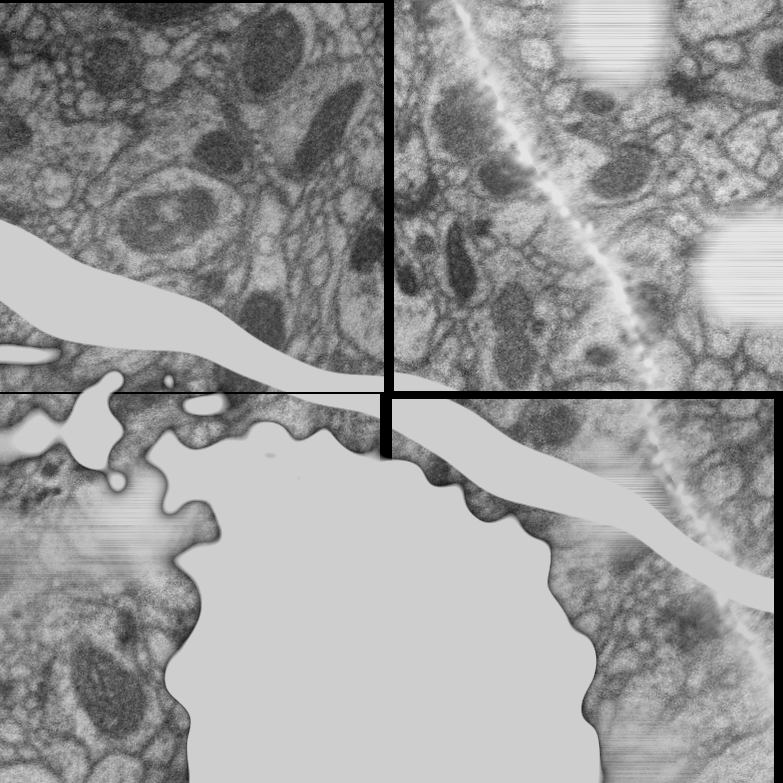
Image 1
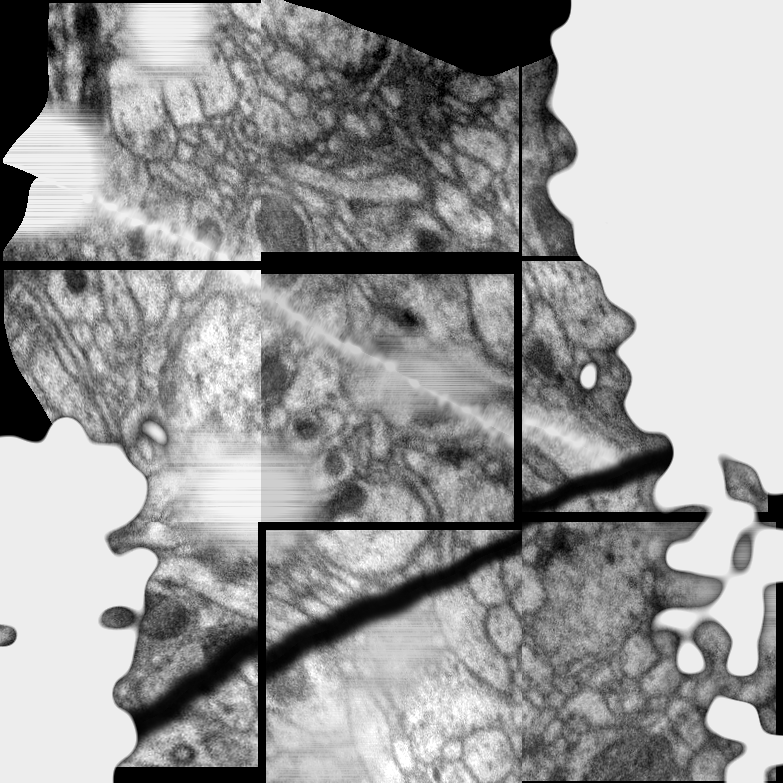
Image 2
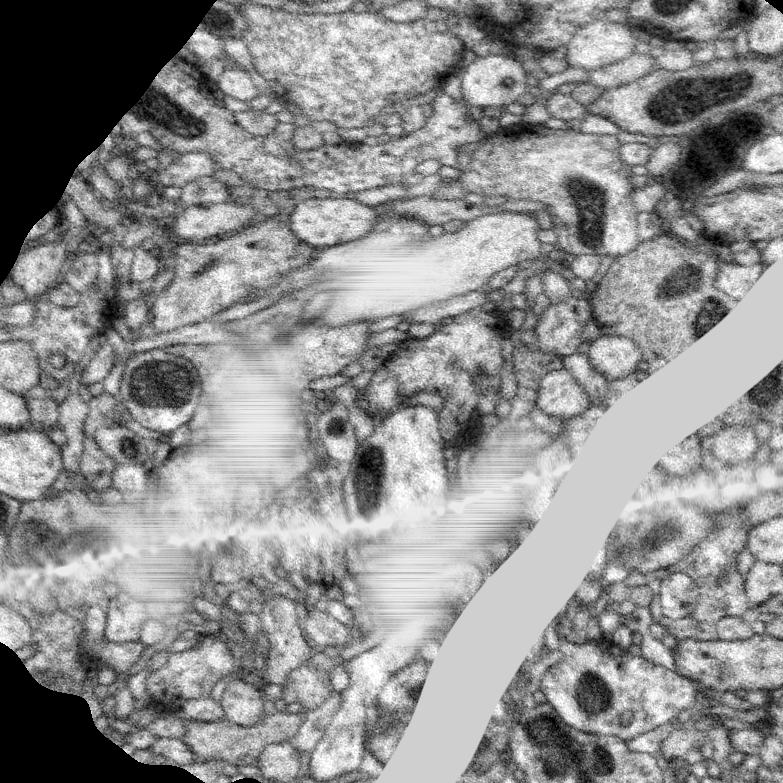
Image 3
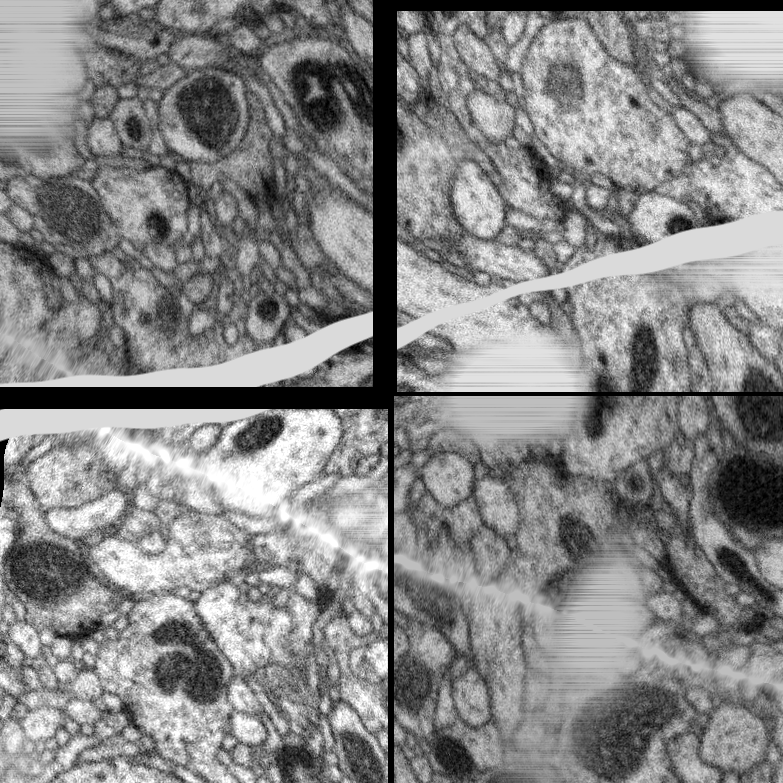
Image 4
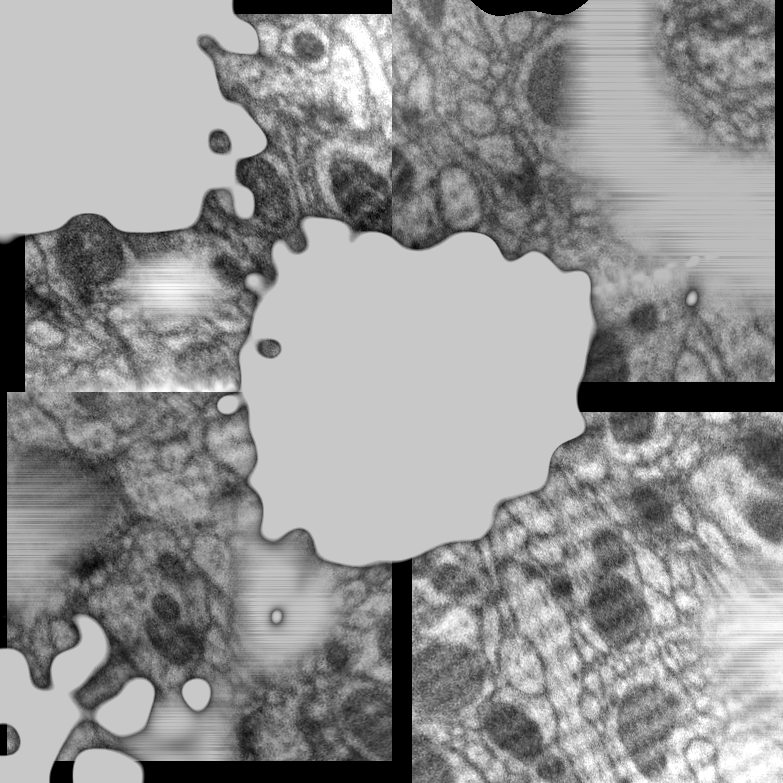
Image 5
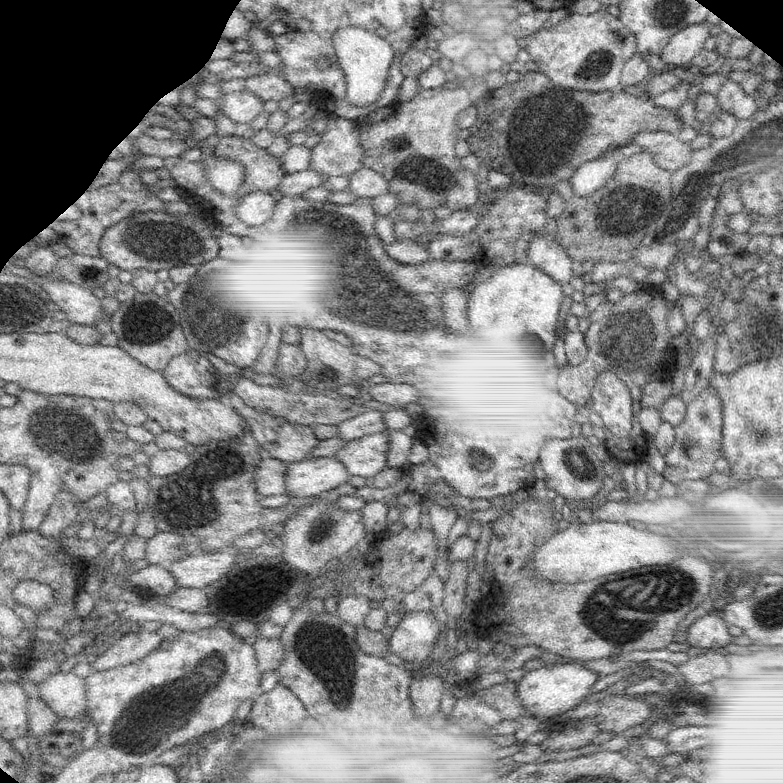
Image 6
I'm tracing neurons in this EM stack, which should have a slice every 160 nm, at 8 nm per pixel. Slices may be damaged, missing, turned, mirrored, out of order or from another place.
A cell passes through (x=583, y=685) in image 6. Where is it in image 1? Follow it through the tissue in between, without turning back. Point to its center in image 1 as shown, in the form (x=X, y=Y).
(x=586, y=426)

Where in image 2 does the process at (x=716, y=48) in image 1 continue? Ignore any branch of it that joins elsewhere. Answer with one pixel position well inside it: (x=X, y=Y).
(x=181, y=102)

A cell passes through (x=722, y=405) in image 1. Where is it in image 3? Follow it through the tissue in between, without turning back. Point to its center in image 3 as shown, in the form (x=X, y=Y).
(x=189, y=167)

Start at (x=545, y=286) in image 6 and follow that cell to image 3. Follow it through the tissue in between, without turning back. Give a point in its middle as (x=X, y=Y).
(x=394, y=484)

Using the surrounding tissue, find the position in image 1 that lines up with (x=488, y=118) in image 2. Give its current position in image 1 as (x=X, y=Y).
(x=782, y=381)

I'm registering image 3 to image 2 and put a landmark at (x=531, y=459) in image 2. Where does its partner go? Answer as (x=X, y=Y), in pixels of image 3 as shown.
(x=476, y=286)

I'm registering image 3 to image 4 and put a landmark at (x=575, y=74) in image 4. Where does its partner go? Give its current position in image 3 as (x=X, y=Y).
(x=318, y=60)

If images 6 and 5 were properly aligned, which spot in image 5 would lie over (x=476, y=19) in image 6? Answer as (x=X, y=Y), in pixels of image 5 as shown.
(x=22, y=635)

